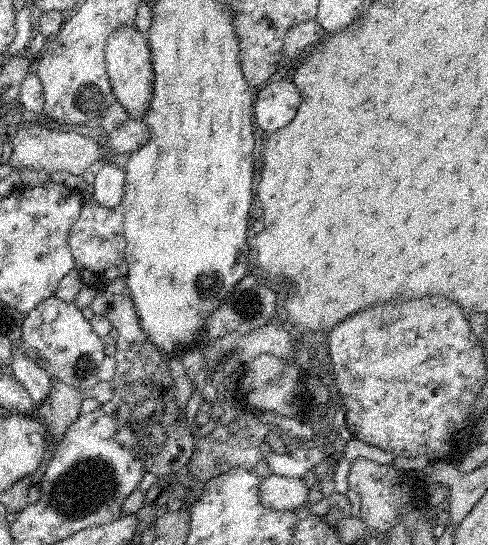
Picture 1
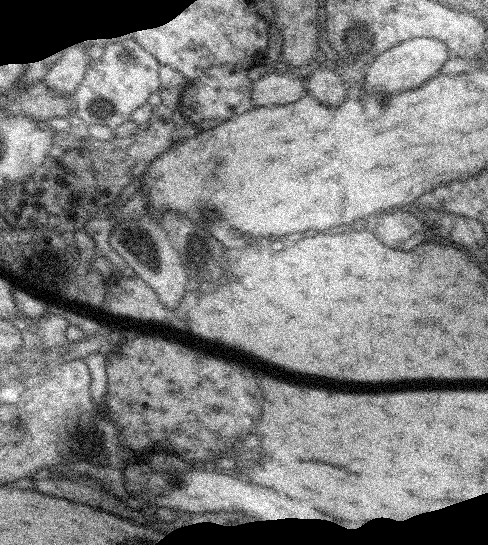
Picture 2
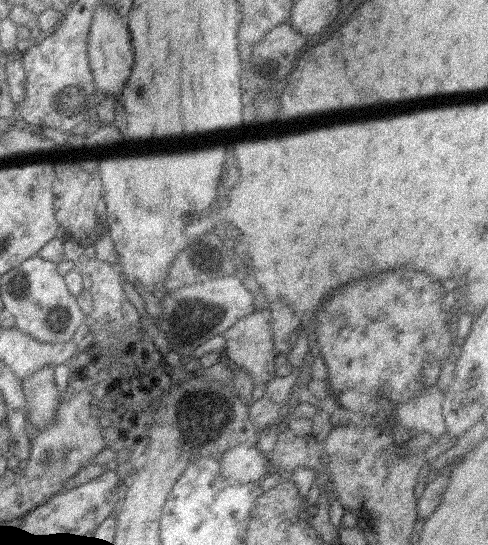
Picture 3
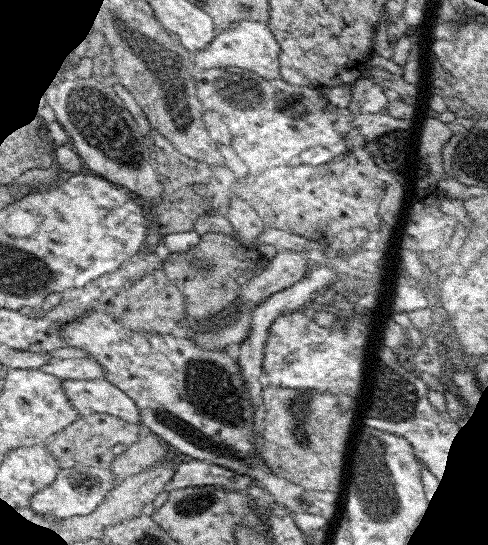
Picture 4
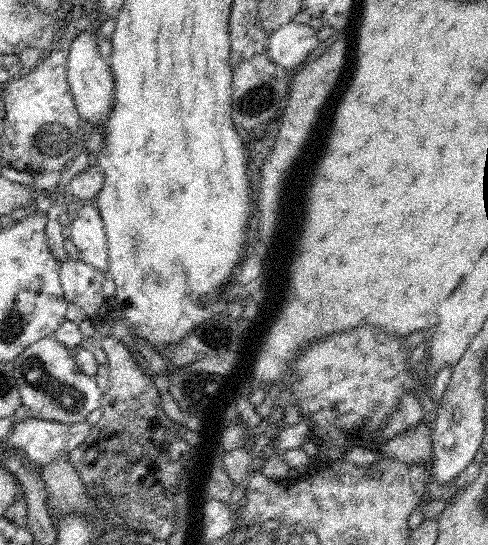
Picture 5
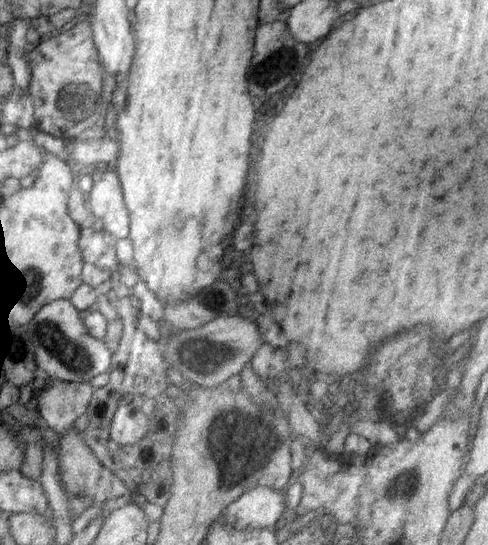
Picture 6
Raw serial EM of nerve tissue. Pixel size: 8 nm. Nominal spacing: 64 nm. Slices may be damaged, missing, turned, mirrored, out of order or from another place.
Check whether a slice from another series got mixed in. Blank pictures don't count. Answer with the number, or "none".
4

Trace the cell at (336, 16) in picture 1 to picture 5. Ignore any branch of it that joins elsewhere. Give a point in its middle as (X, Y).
(289, 45)

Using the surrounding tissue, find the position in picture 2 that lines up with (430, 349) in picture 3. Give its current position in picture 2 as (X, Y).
(187, 435)

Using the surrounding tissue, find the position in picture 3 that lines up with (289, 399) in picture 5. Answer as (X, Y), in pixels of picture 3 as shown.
(321, 351)

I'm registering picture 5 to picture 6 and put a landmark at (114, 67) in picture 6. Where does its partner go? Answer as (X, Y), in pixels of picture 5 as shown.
(88, 103)

